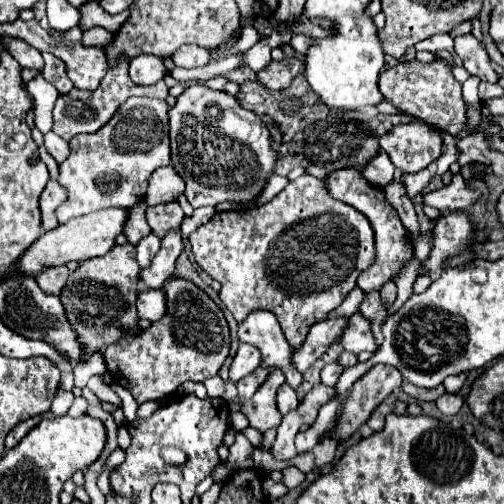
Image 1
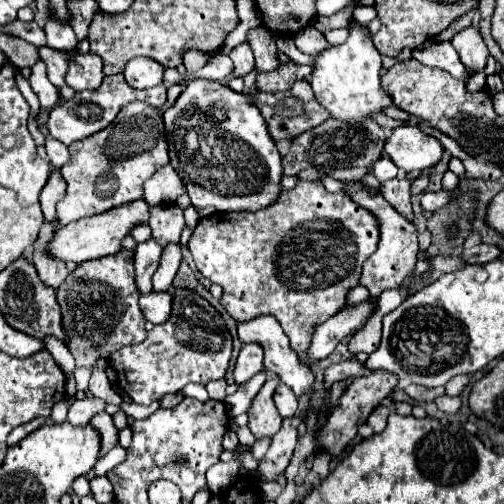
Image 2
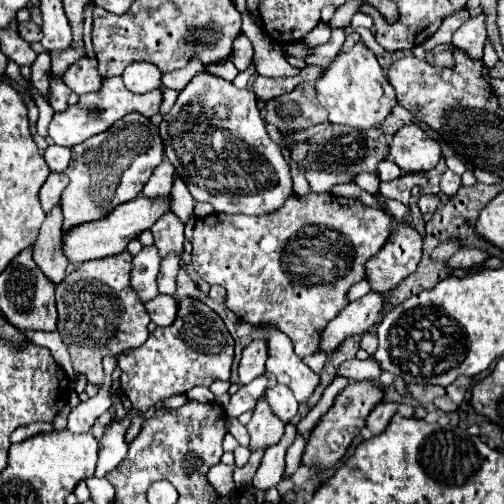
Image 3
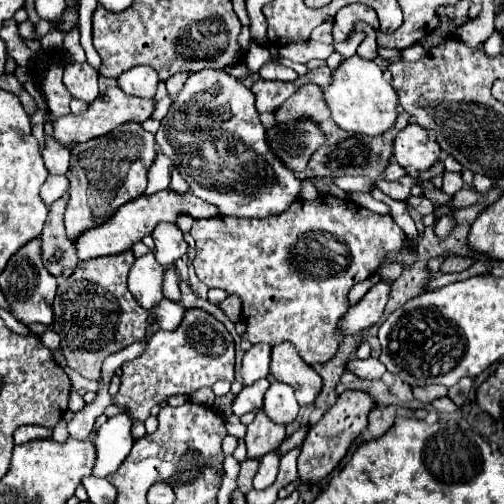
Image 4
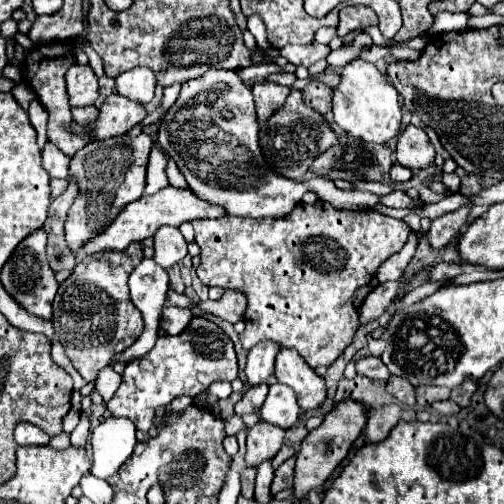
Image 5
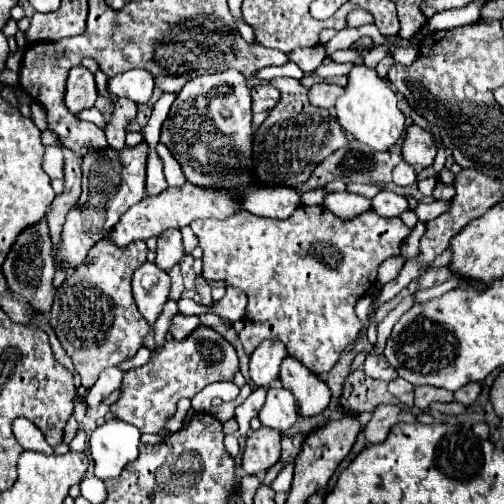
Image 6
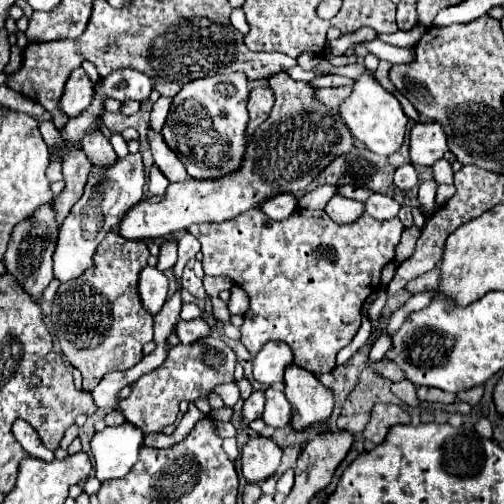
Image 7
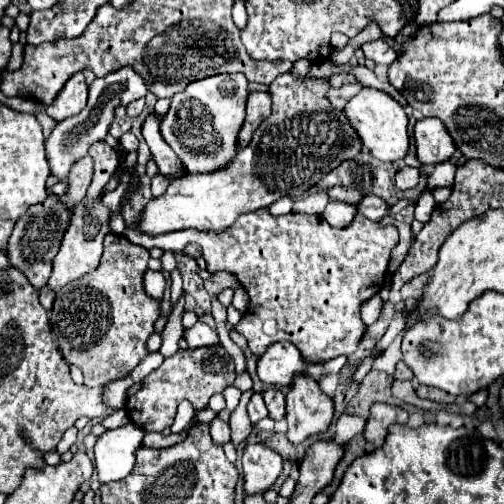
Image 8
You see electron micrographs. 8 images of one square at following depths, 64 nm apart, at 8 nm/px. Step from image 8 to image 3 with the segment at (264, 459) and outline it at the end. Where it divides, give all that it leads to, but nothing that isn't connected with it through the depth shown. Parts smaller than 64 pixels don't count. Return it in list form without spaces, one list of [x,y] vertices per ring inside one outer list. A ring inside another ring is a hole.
[[[260,396],[256,408],[252,410],[252,420],[246,424],[250,432],[250,450],[268,448],[280,440],[284,432],[284,422],[272,414],[266,396]]]

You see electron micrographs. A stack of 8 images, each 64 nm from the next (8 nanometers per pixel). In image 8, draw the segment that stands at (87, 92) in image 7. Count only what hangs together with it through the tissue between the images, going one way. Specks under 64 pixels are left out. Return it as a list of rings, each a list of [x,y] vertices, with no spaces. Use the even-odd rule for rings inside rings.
[[[76,72],[66,82],[66,86],[62,88],[62,92],[54,100],[54,104],[46,108],[46,114],[50,118],[54,118],[54,120],[60,122],[60,120],[64,120],[64,118],[74,116],[76,112],[80,112],[84,108],[86,100],[88,100],[88,84],[84,80],[84,74]]]

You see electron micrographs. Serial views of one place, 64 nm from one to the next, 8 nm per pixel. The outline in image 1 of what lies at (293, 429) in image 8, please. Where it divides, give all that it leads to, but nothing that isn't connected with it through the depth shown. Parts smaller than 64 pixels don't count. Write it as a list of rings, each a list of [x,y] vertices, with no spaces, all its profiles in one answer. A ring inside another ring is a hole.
[[[254,310],[238,324],[238,338],[246,344],[254,344],[262,354],[262,364],[268,368],[282,368],[286,382],[298,388],[302,374],[292,368],[292,348],[286,342],[276,316],[268,310]]]

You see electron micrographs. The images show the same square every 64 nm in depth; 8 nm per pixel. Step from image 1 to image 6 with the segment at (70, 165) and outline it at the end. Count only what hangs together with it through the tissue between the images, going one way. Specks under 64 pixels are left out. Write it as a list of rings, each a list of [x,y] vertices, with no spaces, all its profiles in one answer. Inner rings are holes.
[[[140,142],[136,146],[124,146],[116,150],[112,146],[88,152],[82,158],[82,194],[76,206],[68,212],[62,244],[60,244],[60,264],[58,270],[72,270],[84,262],[88,250],[120,220],[122,212],[126,212],[132,204],[144,198],[144,184],[146,184],[146,156],[148,144]]]

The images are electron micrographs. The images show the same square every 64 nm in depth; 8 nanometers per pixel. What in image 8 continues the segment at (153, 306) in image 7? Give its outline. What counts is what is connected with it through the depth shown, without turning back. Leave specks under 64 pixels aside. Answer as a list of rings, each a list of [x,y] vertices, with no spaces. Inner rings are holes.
[[[148,270],[144,274],[144,292],[154,298],[156,302],[162,300],[164,296],[164,290],[166,290],[166,280],[162,276],[162,272],[154,272],[154,270]]]

